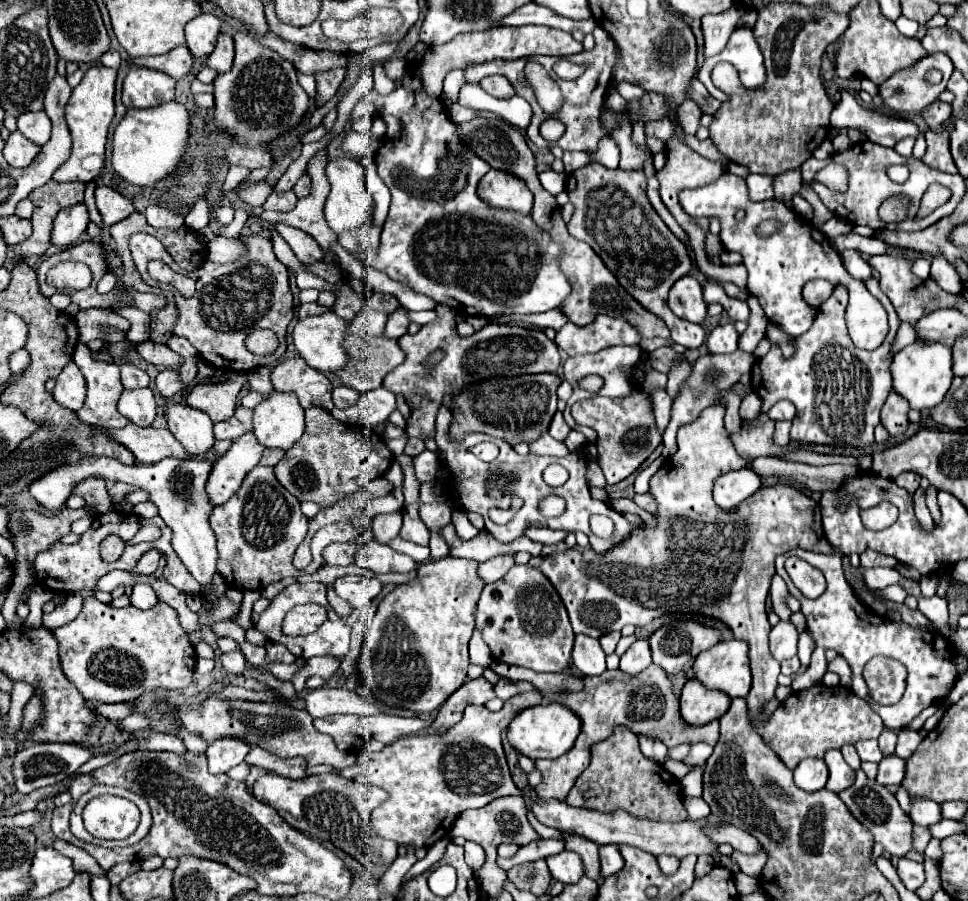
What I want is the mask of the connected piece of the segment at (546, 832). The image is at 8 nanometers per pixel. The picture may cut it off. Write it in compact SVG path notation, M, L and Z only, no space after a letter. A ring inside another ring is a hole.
M528 811L527 818L528 818L529 822L531 823L532 827L535 828L535 830L538 832L540 837L542 837L544 839L557 838L557 839L562 839L562 841L565 842L565 839L564 839L564 837L562 837L562 834L559 833L559 830L550 828L544 824L541 824L536 819L536 817L532 813L532 811Z

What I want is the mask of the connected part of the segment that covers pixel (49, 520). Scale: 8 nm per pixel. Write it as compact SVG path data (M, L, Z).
M64 507L52 515L42 515L38 511L10 511L8 515L8 531L10 531L10 541L14 545L14 551L16 551L16 561L14 561L14 581L12 581L12 587L8 589L8 595L4 599L4 605L2 605L2 615L6 619L6 625L8 627L20 627L22 625L22 619L16 615L16 607L26 599L26 589L30 585L36 583L36 571L32 571L32 563L36 559L36 555L40 551L48 551L52 549L54 543L58 543L64 535L70 533L70 523L84 517L84 515L90 515L94 509L92 507L84 507L84 509L70 509L70 507Z

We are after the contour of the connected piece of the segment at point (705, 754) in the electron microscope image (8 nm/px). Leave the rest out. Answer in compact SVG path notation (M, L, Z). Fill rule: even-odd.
M698 743L690 747L690 753L686 759L682 759L682 763L684 765L704 765L710 755L712 755L712 747L706 743Z

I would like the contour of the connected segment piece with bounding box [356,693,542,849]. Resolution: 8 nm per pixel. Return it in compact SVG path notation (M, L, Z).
M524 693L504 701L498 713L486 707L466 707L464 717L446 733L408 735L386 745L382 751L360 754L358 763L364 765L364 771L356 781L386 789L388 796L390 793L388 801L372 813L374 835L398 841L400 845L414 843L428 849L438 839L448 837L454 819L462 811L484 807L504 795L520 795L502 751L502 731L522 709L540 703L540 693Z

